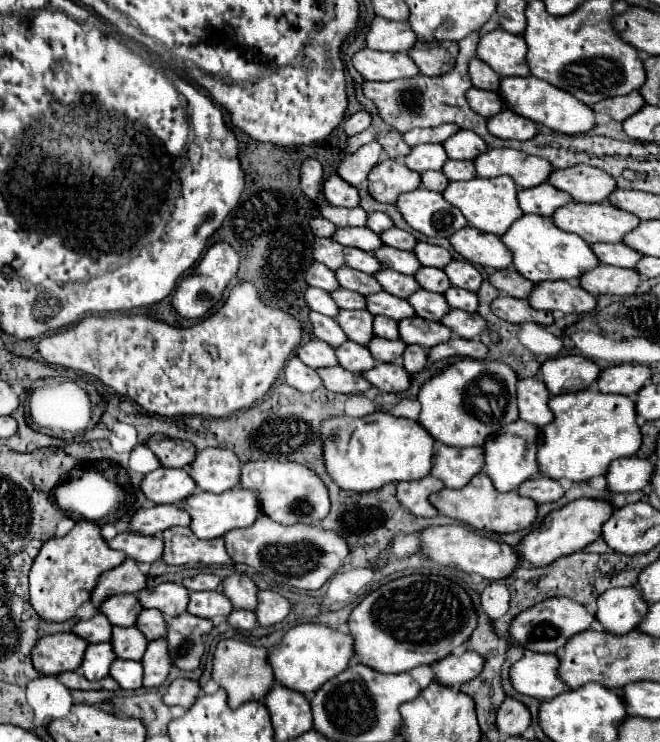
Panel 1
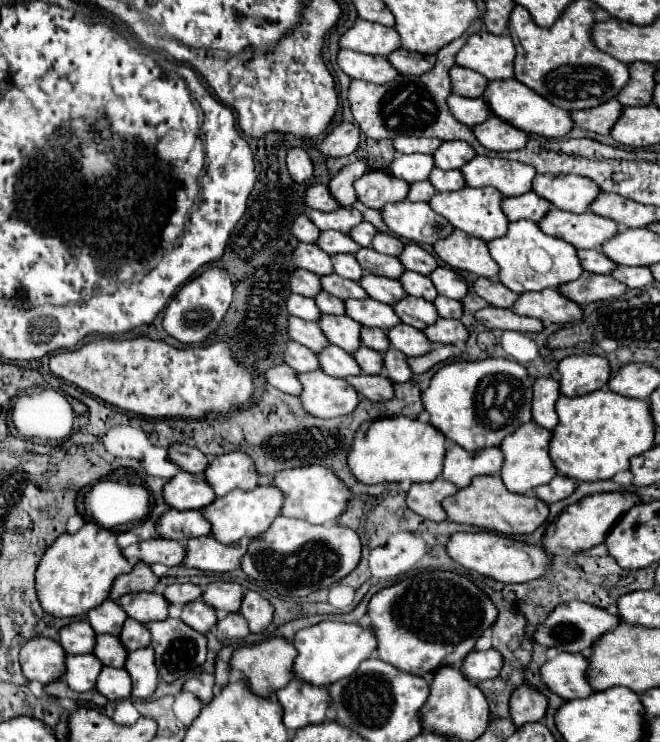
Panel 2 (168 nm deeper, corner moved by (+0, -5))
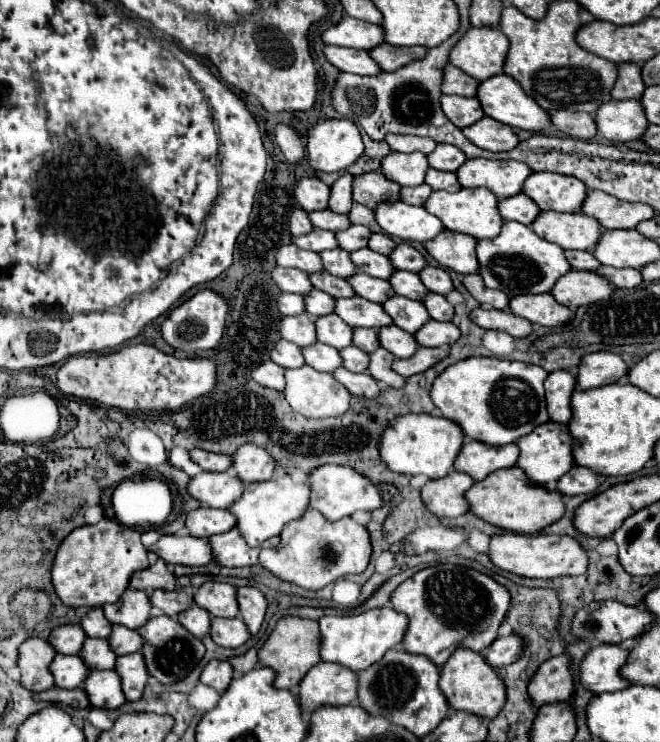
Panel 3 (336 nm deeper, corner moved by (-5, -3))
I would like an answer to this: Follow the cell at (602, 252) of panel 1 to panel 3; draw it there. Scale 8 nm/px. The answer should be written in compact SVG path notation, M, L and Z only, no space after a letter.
M565 251L567 261L571 263L573 269L583 269L583 271L597 271L599 269L599 261L593 257L593 253L589 251Z

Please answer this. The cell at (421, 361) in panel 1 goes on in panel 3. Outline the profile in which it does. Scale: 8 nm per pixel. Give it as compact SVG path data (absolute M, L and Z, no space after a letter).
M379 347L377 351L373 351L373 353L371 353L369 373L371 373L377 381L381 381L381 383L387 383L389 387L401 389L401 387L405 385L405 381L407 381L407 379L405 379L405 377L401 377L399 373L395 373L395 371L391 369L393 361L395 361L393 353L389 353L387 349Z

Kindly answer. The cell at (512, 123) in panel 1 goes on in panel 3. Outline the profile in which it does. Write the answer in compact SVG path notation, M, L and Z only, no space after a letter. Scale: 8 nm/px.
M483 117L481 121L473 123L471 127L465 127L463 135L477 147L495 151L495 153L511 151L519 143L519 137L513 133L513 129L509 125L503 125L491 117Z

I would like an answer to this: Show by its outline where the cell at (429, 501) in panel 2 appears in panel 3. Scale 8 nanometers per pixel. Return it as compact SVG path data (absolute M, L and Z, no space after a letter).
M451 471L443 479L427 481L425 487L421 489L421 499L433 515L453 519L469 511L463 495L473 483L475 481L469 475Z

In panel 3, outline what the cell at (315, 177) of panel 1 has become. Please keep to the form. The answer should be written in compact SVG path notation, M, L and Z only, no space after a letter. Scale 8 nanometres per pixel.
M279 125L275 133L277 133L277 143L279 143L285 159L287 159L289 163L297 165L297 163L305 157L305 147L303 147L303 143L299 141L297 133L295 133L291 127L287 127L287 125Z

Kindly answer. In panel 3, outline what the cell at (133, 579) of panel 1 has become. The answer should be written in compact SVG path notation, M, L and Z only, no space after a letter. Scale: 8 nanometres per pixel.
M157 559L157 563L153 563L147 569L135 571L131 575L129 581L129 589L143 589L143 591L155 591L155 589L165 589L165 591L173 591L177 587L175 575L167 571L165 561Z

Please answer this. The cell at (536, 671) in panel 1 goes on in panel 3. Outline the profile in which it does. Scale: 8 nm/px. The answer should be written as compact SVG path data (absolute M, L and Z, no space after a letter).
M599 645L593 647L579 665L579 681L591 693L603 691L619 691L629 681L619 677L619 669L627 659L627 649L619 645Z

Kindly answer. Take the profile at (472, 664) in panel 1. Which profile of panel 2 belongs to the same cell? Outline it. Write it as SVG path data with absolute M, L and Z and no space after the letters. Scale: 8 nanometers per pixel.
M488 649L488 651L472 651L460 671L470 679L470 681L486 681L492 679L500 673L500 667L504 665L502 655L496 649Z

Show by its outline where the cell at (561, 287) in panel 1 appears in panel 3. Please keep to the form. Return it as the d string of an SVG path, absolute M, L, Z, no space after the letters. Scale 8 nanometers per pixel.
M551 293L543 295L517 295L509 303L511 313L529 319L531 323L539 323L545 327L561 327L575 319L575 311L555 301Z

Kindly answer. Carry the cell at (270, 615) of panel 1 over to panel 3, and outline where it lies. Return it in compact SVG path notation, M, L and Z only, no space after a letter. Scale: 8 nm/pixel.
M239 587L237 599L239 599L239 609L241 609L241 617L245 625L249 627L251 635L257 635L267 611L265 595L255 587Z

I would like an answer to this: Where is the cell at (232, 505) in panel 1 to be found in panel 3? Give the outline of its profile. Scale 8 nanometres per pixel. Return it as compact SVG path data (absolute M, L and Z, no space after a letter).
M289 475L261 481L261 483L247 483L243 495L231 505L231 513L237 517L237 529L241 537L247 541L249 547L259 547L265 539L279 535L283 527L301 517L309 503L309 485L307 483L293 483Z

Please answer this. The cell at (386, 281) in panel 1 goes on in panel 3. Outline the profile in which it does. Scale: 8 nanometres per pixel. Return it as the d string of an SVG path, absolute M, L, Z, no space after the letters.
M355 273L347 281L353 285L357 295L361 295L361 297L365 297L369 301L375 301L375 303L385 303L389 297L395 295L389 281L375 279L375 277L365 275L365 273Z

